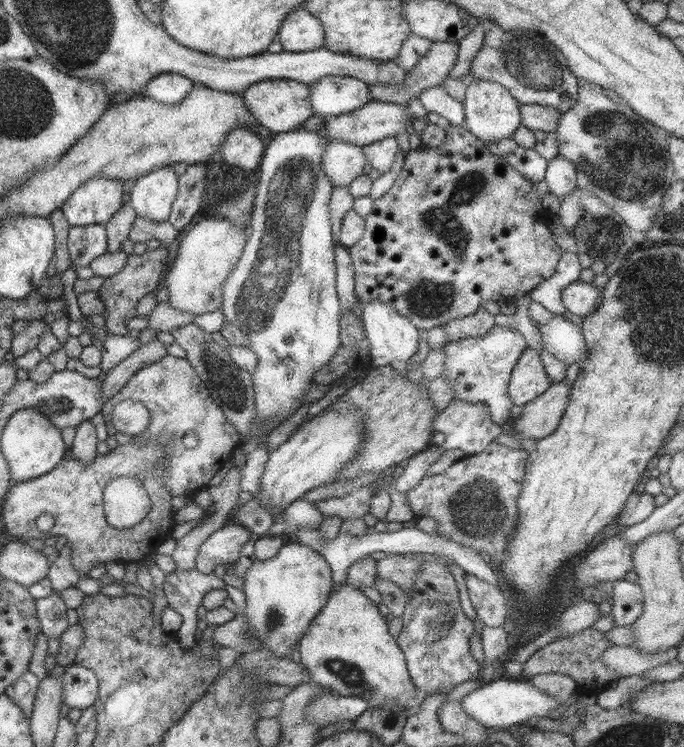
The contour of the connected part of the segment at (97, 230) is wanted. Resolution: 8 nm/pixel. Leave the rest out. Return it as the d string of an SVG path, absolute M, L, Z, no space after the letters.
M105 225L71 226L67 250L73 260L73 270L76 267L88 267L97 256L108 252Z

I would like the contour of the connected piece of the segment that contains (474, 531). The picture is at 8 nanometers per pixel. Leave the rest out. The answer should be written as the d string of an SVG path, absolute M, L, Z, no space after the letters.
M494 439L478 454L466 455L442 474L424 478L405 495L418 518L430 516L438 521L436 535L462 543L479 553L504 555L507 540L517 520L517 498L522 490L529 453L511 448Z

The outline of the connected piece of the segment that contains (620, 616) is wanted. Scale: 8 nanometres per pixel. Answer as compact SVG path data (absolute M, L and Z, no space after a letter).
M622 579L613 582L612 610L610 617L614 619L616 627L634 625L636 619L644 611L644 592L638 584Z

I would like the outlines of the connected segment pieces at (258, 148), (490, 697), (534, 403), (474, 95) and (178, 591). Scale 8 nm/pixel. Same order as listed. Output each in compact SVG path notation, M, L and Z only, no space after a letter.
M232 129L218 151L224 162L255 175L266 149L262 139L250 129Z
M520 677L482 682L480 687L468 693L460 702L468 716L472 716L473 720L484 727L494 730L524 725L524 722L531 718L549 718L548 712L562 705L558 699L537 689L530 680Z
M565 379L562 380L562 382L558 382L558 384L551 384L546 392L532 399L528 404L523 405L521 415L512 419L512 422L510 422L510 426L507 428L508 433L511 431L512 436L514 436L514 438L518 437L519 439L530 437L540 440L545 436L550 436L550 434L557 430L558 423L564 416L570 395L571 385L568 384Z
M475 78L467 87L463 102L467 128L476 139L488 144L514 137L516 130L522 126L520 104L512 97L512 93L502 84L490 80Z
M195 568L192 570L175 570L166 576L163 590L168 606L182 615L182 626L177 635L184 650L197 648L200 637L197 628L198 608L206 594L212 590L224 590L226 582L214 573L204 574Z

